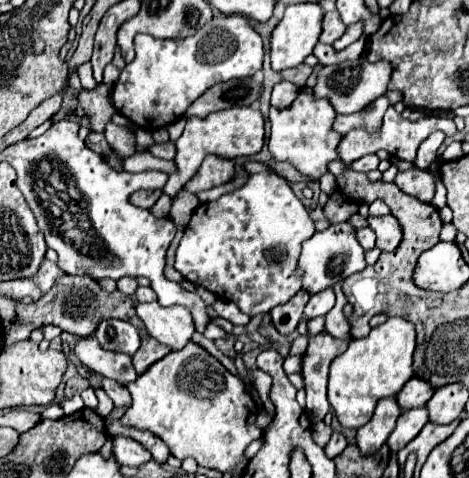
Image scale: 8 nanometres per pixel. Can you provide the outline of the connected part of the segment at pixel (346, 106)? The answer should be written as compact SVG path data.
M359 58L353 62L347 60L335 66L325 66L317 78L315 90L317 90L317 96L331 96L333 108L337 108L339 114L353 114L363 110L369 102L373 102L375 98L387 92L391 74L393 74L393 64L387 60L377 60L375 64L371 64L365 58Z

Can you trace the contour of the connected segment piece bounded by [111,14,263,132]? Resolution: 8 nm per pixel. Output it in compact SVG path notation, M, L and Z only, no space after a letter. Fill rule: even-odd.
M243 16L213 18L201 32L185 40L159 40L149 34L137 34L135 60L129 62L111 90L111 102L117 112L133 124L153 132L185 114L185 108L217 82L247 78L261 70L263 42Z

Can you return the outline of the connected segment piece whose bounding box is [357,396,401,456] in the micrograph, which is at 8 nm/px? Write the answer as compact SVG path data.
M393 396L379 400L373 418L357 430L357 446L363 456L377 452L387 442L399 414L401 414L401 408Z

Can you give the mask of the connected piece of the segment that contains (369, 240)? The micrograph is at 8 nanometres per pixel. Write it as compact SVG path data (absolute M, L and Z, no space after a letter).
M357 228L355 234L357 234L359 244L361 244L365 250L375 246L375 236L373 236L373 230L371 230L371 228Z

